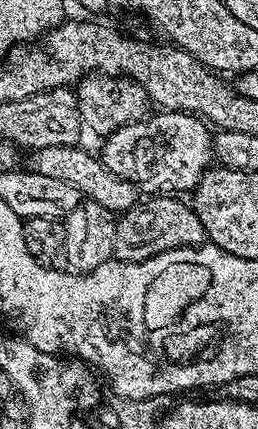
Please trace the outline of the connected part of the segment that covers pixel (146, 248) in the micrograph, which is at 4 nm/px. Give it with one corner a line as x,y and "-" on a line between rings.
155,195
150,199
143,199
135,210
122,214
117,229
127,240
128,254
133,255
134,260
144,261
150,257
156,257
159,253
168,253
170,249
193,249
207,241
205,227
201,227
201,219
197,219
194,208
187,205
186,200
175,195

